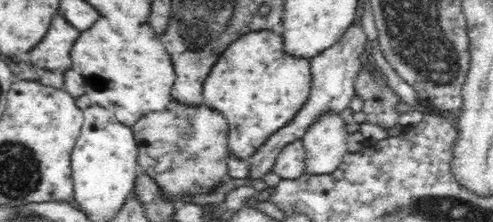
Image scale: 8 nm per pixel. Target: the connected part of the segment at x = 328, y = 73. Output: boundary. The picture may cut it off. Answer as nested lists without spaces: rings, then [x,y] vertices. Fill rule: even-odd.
[[[352,24],[342,40],[331,46],[329,49],[323,50],[320,54],[310,59],[310,72],[312,75],[311,93],[308,100],[304,103],[304,107],[296,114],[296,118],[284,128],[274,132],[266,143],[258,148],[257,152],[250,158],[251,172],[250,179],[261,180],[264,175],[273,171],[275,159],[278,154],[292,142],[301,140],[306,135],[306,131],[311,125],[314,125],[324,113],[340,114],[346,108],[349,108],[352,98],[356,95],[355,80],[362,67],[362,54],[364,50],[368,51],[370,42],[366,39],[364,29],[360,24]]]

